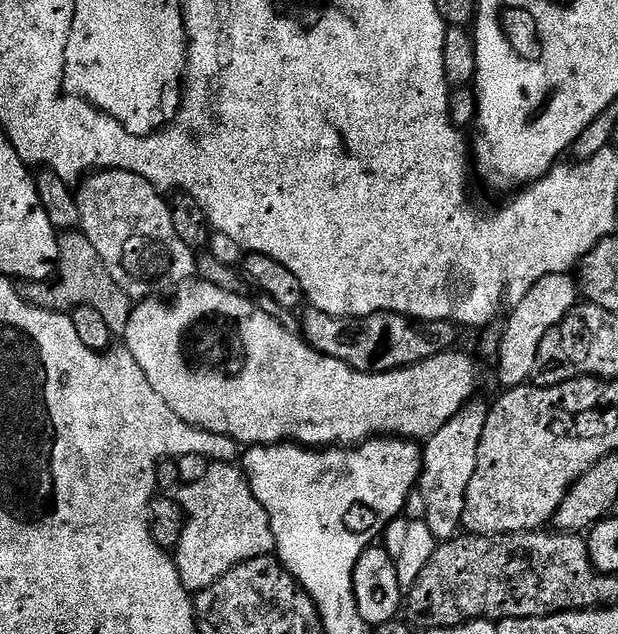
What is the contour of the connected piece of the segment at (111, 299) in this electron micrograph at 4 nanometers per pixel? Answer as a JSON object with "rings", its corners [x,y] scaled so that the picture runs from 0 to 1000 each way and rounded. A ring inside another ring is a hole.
{"rings":[[[128,364],[105,366],[95,375],[95,382],[97,407],[91,412],[87,435],[76,446],[47,443],[34,448],[29,456],[32,470],[44,481],[53,481],[58,487],[73,487],[81,494],[104,494],[108,497],[125,492],[117,478],[136,478],[136,475],[152,478],[152,472],[155,472],[165,491],[157,491],[154,498],[165,509],[178,509],[173,521],[176,527],[199,528],[210,509],[210,497],[217,481],[184,446],[184,440],[178,440],[165,409],[159,409],[159,396],[152,396],[152,390],[146,390],[146,383],[139,379],[136,369]],[[91,475],[100,475],[100,481],[91,478]]]}

